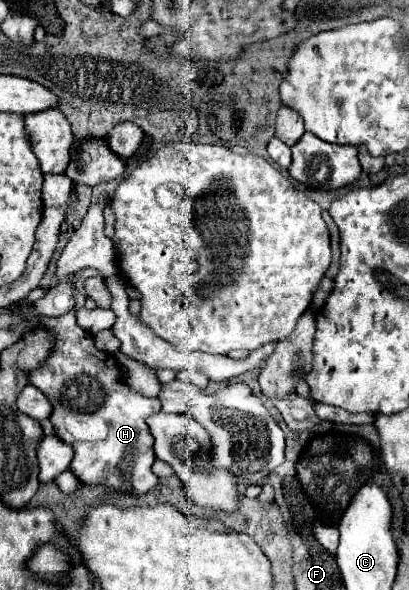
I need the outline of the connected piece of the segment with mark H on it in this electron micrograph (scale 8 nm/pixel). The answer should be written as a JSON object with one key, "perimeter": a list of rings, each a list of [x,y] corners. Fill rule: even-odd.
{"perimeter":[[[75,312],[39,320],[33,330],[39,328],[53,330],[57,344],[51,358],[33,370],[29,380],[53,404],[51,422],[57,428],[57,438],[75,450],[71,472],[83,484],[101,484],[133,496],[153,490],[157,486],[157,476],[151,470],[155,462],[153,436],[145,420],[161,410],[159,398],[143,396],[123,382],[115,356],[95,348],[93,334],[77,324]]]}

